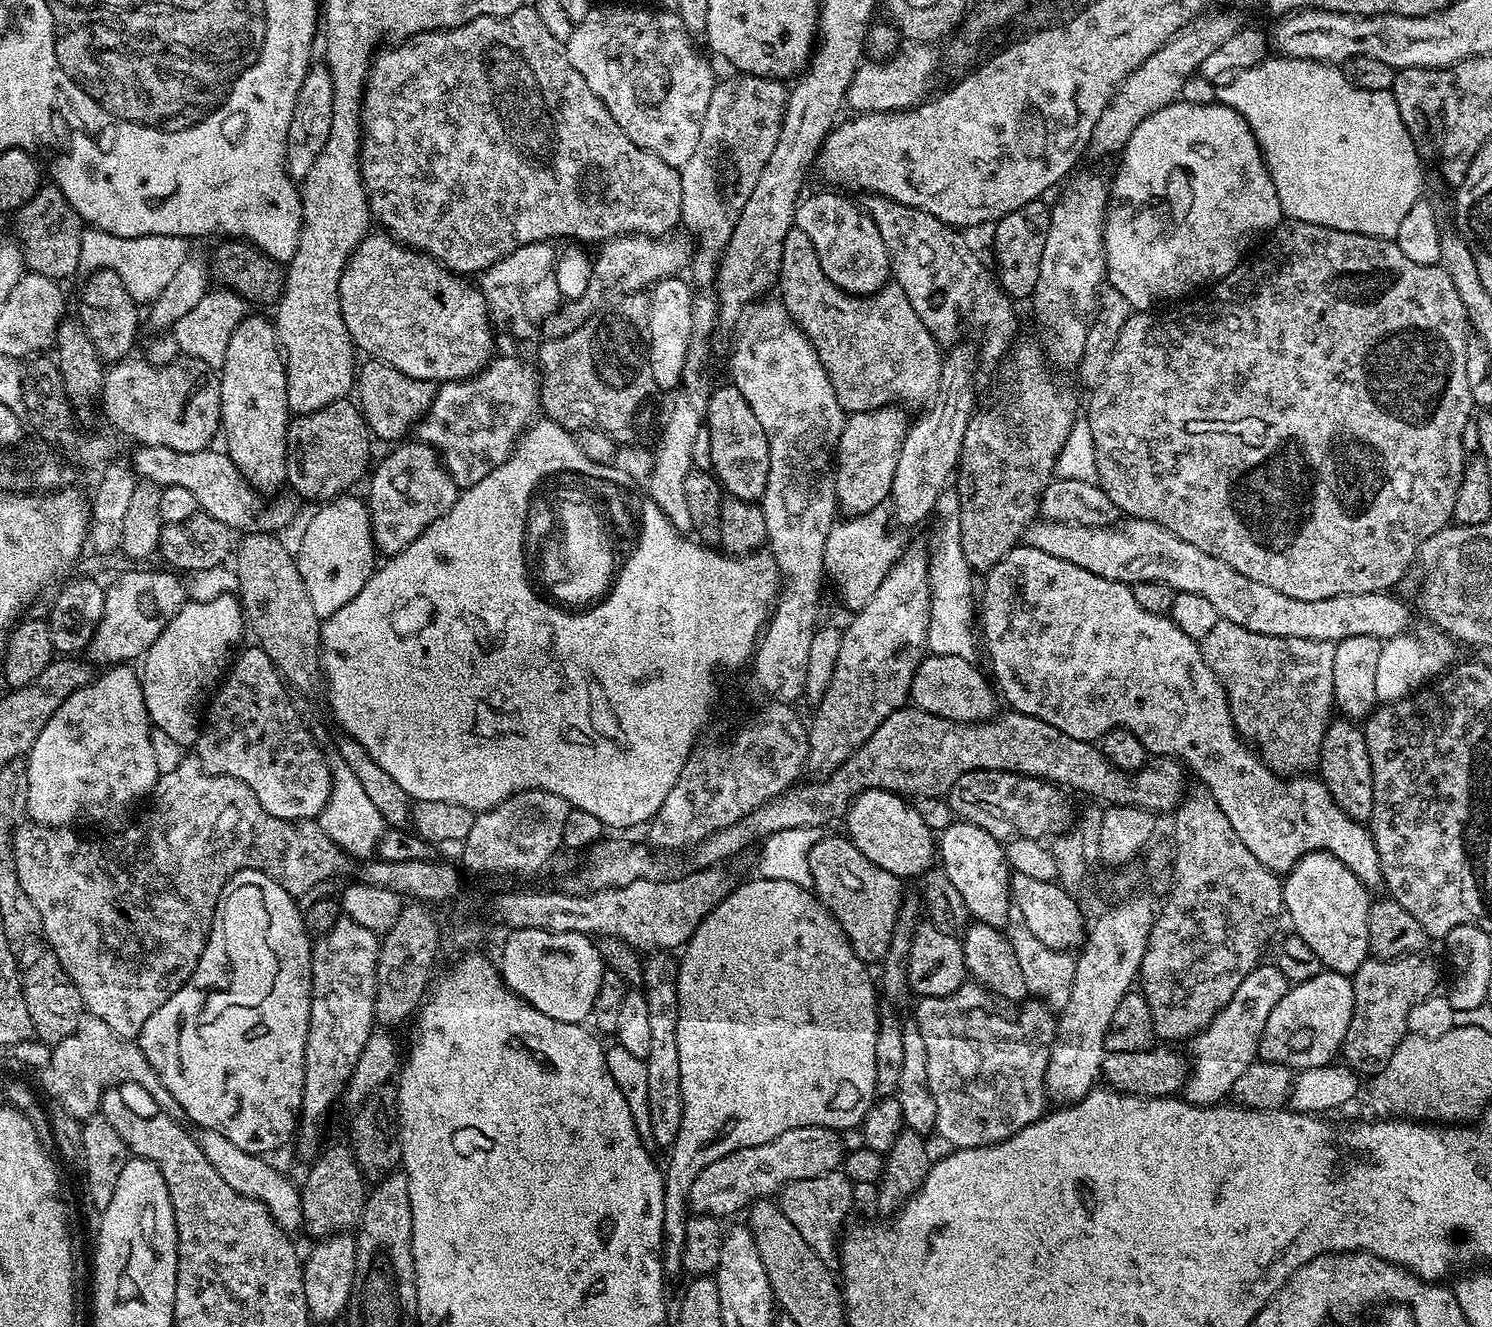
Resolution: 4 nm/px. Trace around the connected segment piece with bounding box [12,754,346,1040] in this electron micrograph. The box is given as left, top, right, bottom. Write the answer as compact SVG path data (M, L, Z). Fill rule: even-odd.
M194 754L185 755L184 760L178 762L178 766L174 766L174 770L161 772L147 804L148 809L145 810L144 817L137 824L130 825L121 836L112 836L109 840L79 840L72 833L75 831L71 827L49 828L46 824L25 822L17 828L12 842L18 882L22 882L22 890L26 890L30 902L34 902L34 906L38 906L38 914L42 918L44 927L42 936L47 947L58 958L58 962L62 962L64 972L72 979L76 989L80 991L85 1009L102 1022L106 1022L106 1026L110 1026L110 1030L114 1030L114 1034L118 1034L123 1040L136 1040L142 1026L146 1026L146 1018L150 1018L150 1014L154 1014L154 1010L158 1010L158 1006L166 1006L170 997L188 981L190 974L196 969L198 958L208 941L208 932L212 929L212 919L216 913L216 903L220 897L220 891L235 872L241 872L247 868L258 870L262 874L274 878L274 882L278 882L278 886L282 886L282 890L286 890L293 898L301 898L300 896L306 895L311 888L326 883L335 872L342 871L344 861L346 861L343 849L320 829L316 820L274 818L258 802L254 790L250 790L250 786L246 786L246 782L242 782L238 778L216 776L213 772L207 772L200 759Z

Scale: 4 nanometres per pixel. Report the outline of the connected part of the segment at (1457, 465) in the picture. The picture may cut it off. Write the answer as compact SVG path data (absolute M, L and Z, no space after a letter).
M1285 219L1272 229L1264 242L1260 253L1252 261L1249 259L1247 262L1242 262L1230 275L1215 285L1216 297L1213 300L1196 300L1193 304L1181 303L1179 306L1169 307L1172 308L1169 312L1136 310L1128 317L1126 326L1122 326L1122 334L1118 334L1114 354L1110 358L1110 366L1106 366L1106 374L1100 385L1091 389L1092 405L1086 413L1090 432L1094 434L1096 480L1099 491L1103 495L1105 492L1109 502L1114 507L1121 508L1125 512L1123 514L1125 517L1133 520L1149 520L1170 530L1178 538L1182 538L1182 542L1190 542L1190 546L1198 546L1198 550L1206 550L1206 554L1238 570L1238 574L1254 582L1262 582L1262 586L1270 586L1270 590L1284 592L1286 598L1302 598L1302 602L1318 602L1318 598L1334 598L1342 594L1359 592L1386 592L1395 589L1394 586L1403 578L1404 571L1411 564L1413 567L1420 550L1420 543L1430 538L1430 534L1449 527L1454 502L1458 498L1458 486L1462 482L1465 463L1463 430L1474 416L1470 382L1466 382L1466 350L1470 343L1470 325L1466 306L1462 306L1462 298L1458 298L1458 290L1454 290L1454 282L1450 282L1447 269L1440 264L1413 262L1412 259L1406 258L1406 254L1402 254L1402 250L1392 238L1367 236L1357 232L1334 230L1310 222Z

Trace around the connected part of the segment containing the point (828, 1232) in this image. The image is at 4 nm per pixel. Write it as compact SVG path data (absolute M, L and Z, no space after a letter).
M840 1170L827 1172L818 1178L796 1179L784 1185L779 1191L778 1203L787 1220L802 1234L806 1244L825 1262L835 1259L838 1235L852 1206L852 1191L852 1181Z

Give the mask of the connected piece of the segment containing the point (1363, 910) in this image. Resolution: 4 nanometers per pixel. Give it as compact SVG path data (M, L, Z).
M1311 852L1306 854L1288 873L1283 877L1282 887L1284 889L1283 911L1288 912L1292 919L1291 931L1318 954L1318 958L1324 963L1325 969L1330 972L1343 972L1345 974L1355 974L1362 966L1362 962L1369 959L1368 950L1368 906L1370 903L1369 889L1364 883L1338 858L1334 858L1328 852Z

